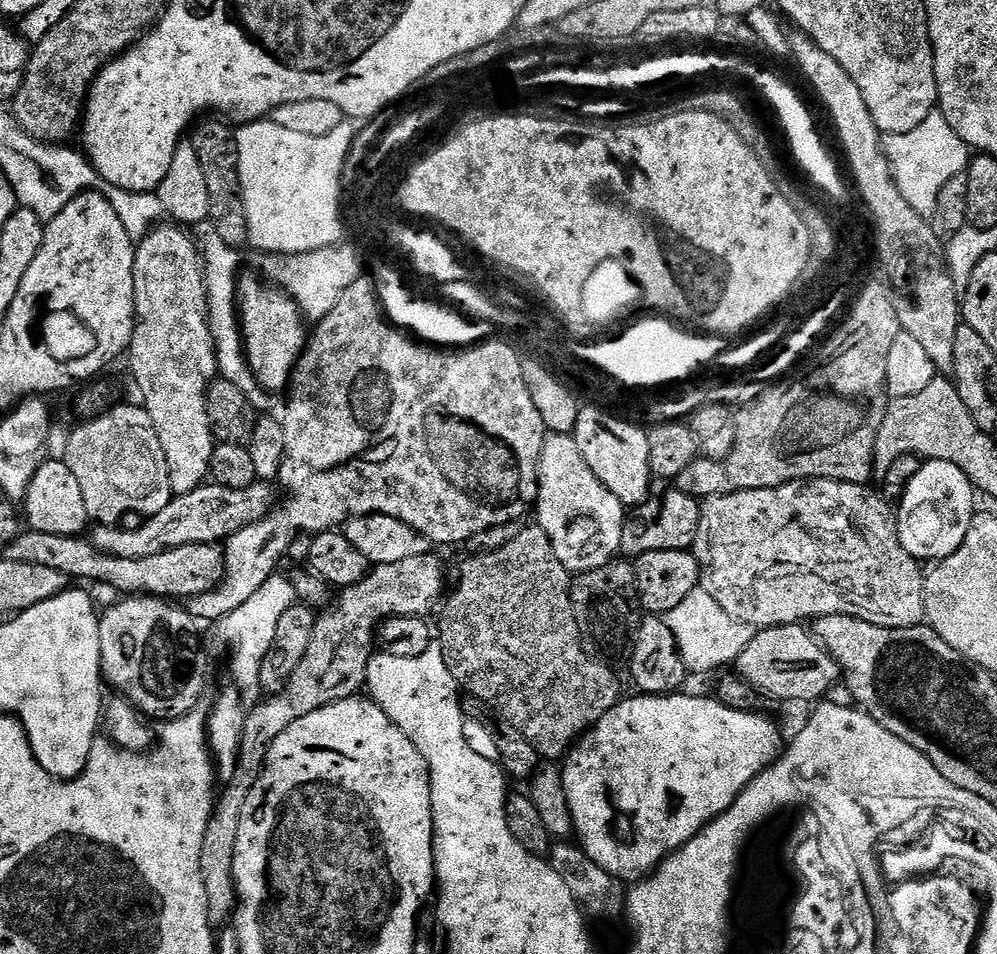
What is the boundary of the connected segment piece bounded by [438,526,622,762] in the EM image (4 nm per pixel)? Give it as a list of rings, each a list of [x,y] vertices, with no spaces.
[[[539,526],[531,527],[520,528],[509,544],[502,546],[496,552],[473,555],[471,557],[473,560],[468,560],[461,566],[460,581],[457,582],[453,592],[451,589],[447,593],[442,604],[442,611],[439,613],[441,616],[440,628],[438,624],[438,643],[446,658],[446,666],[450,666],[450,674],[456,679],[457,685],[467,695],[486,702],[486,706],[490,706],[499,716],[506,718],[506,722],[510,722],[510,726],[514,726],[514,730],[519,730],[535,746],[545,761],[556,762],[567,756],[572,745],[588,729],[593,728],[614,705],[620,703],[622,693],[620,693],[619,678],[608,669],[611,667],[603,659],[593,658],[580,638],[578,622],[574,618],[574,610],[572,609],[573,577],[566,570],[566,566],[562,566],[562,562],[558,560],[558,554],[554,552],[554,546],[548,535]]]

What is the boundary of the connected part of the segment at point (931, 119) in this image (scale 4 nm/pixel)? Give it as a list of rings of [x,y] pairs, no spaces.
[[[934,111],[914,130],[906,134],[891,134],[883,141],[884,155],[892,171],[894,182],[902,198],[919,216],[931,217],[934,206],[938,206],[938,194],[950,178],[961,175],[970,163],[970,149],[958,134],[954,134],[950,122],[940,111]]]

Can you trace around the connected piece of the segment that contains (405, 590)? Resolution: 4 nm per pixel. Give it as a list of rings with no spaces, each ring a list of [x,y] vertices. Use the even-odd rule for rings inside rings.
[[[435,554],[378,564],[359,584],[343,589],[339,595],[334,608],[329,607],[317,615],[306,658],[298,662],[298,670],[290,674],[284,689],[261,699],[245,717],[236,769],[232,779],[223,785],[219,793],[212,817],[206,826],[206,838],[202,842],[200,869],[202,882],[206,882],[208,921],[213,926],[227,925],[238,908],[234,878],[234,846],[238,842],[238,826],[242,826],[242,810],[246,810],[246,798],[250,798],[250,790],[254,790],[260,775],[264,773],[274,738],[278,738],[286,726],[294,726],[298,718],[314,714],[314,710],[322,710],[327,704],[336,704],[339,700],[353,699],[359,693],[356,691],[365,687],[366,680],[362,673],[374,655],[373,649],[368,649],[364,644],[371,640],[373,643],[374,633],[392,616],[431,617],[431,612],[437,611],[438,605],[446,596],[444,568]]]

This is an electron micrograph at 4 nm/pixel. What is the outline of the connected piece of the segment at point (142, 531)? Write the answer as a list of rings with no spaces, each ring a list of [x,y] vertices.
[[[259,481],[244,488],[224,487],[218,483],[204,484],[194,491],[184,495],[175,495],[158,514],[143,521],[142,526],[134,530],[116,528],[120,526],[100,526],[93,536],[90,536],[90,543],[97,552],[105,552],[107,556],[120,558],[144,558],[153,554],[161,553],[166,548],[177,548],[182,545],[192,544],[218,544],[233,536],[240,529],[244,529],[254,522],[261,521],[273,511],[278,504],[277,489],[271,481]]]

